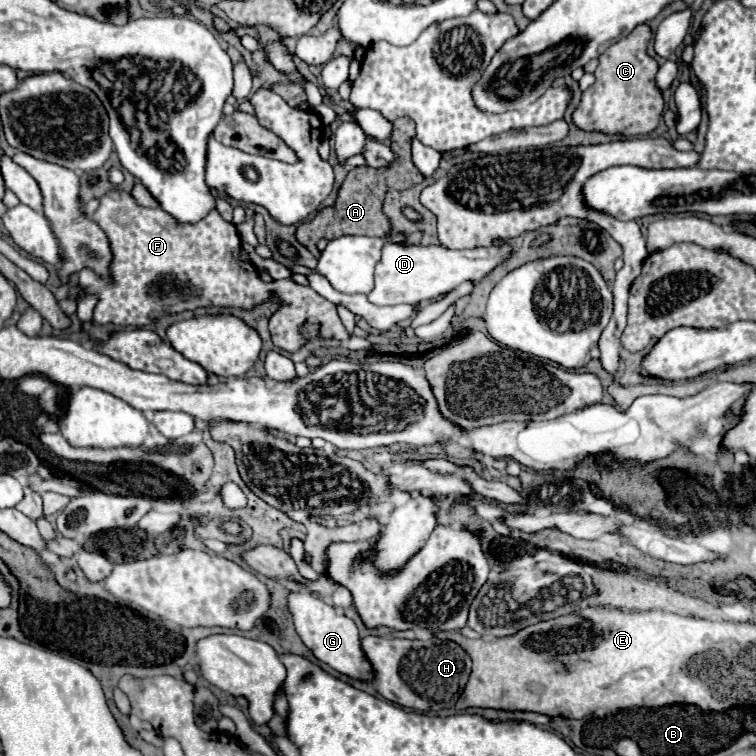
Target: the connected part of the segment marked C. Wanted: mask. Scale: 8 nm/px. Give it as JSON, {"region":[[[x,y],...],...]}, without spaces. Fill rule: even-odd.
{"region":[[[636,26],[628,36],[612,44],[600,58],[594,72],[596,82],[582,94],[580,104],[572,112],[572,122],[586,132],[602,132],[608,136],[646,136],[656,130],[662,118],[662,94],[654,86],[658,64],[646,54],[650,28]]]}

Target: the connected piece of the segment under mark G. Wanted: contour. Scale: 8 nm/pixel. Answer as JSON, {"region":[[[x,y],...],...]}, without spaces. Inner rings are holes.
{"region":[[[298,586],[298,590],[290,592],[288,606],[294,616],[294,626],[296,626],[298,636],[320,662],[328,664],[336,672],[342,672],[344,676],[350,676],[354,680],[362,680],[362,682],[374,680],[374,668],[362,650],[362,640],[360,640],[358,628],[350,618],[346,618],[344,614],[338,614],[338,610],[334,606],[322,602],[316,594],[310,594],[302,586]]]}

